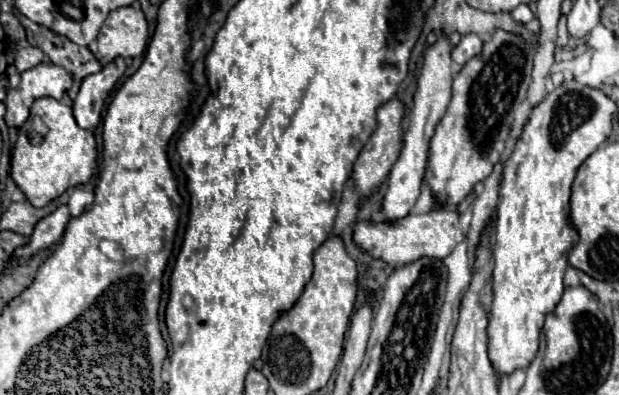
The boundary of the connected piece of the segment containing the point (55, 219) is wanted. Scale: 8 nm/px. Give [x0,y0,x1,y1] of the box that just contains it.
[16,205,70,259]

